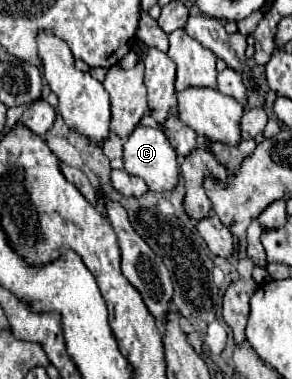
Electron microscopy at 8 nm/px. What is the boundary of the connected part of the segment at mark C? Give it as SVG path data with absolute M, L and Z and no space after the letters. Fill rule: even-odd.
M137 125L137 129L129 135L129 139L123 145L123 161L125 161L125 171L145 179L151 191L161 193L177 185L177 177L179 177L177 153L161 129Z

